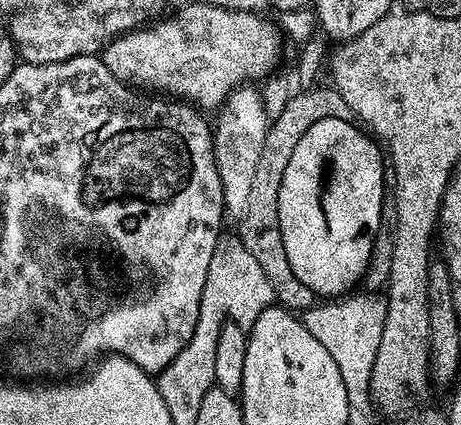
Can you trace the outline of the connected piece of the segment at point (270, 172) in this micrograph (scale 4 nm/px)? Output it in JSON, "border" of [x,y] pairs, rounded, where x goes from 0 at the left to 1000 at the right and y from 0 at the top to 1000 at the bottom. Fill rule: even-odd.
{"border":[[[720,200],[657,209],[642,228],[633,228],[612,266],[588,282],[577,306],[573,344],[564,355],[564,381],[555,388],[551,421],[542,442],[534,494],[525,504],[521,539],[512,548],[534,591],[553,605],[623,605],[616,588],[614,555],[607,553],[603,478],[607,431],[616,400],[625,393],[642,336],[668,299],[694,280],[725,278],[757,282],[759,264],[746,228]]]}

